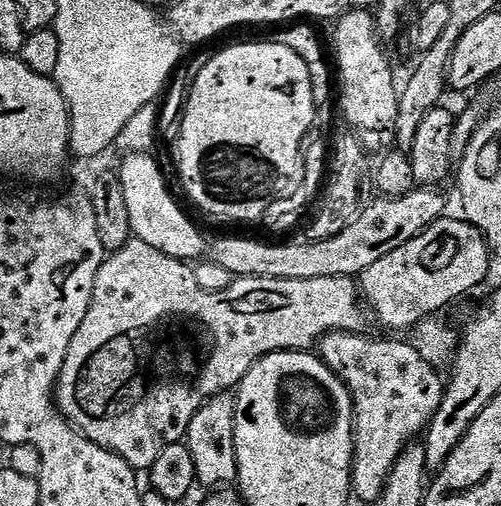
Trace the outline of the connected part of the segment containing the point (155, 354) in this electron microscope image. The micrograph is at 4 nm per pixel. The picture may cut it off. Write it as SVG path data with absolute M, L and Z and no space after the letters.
M132 237L129 242L118 249L117 252L109 254L103 265L98 269L98 277L94 277L94 293L90 301L90 309L86 313L86 318L82 321L82 325L78 325L78 333L74 333L74 341L70 341L70 349L66 353L66 361L60 370L60 376L56 378L54 384L54 398L57 407L60 408L61 415L80 432L81 435L87 437L90 441L94 441L98 445L102 445L106 450L114 452L118 457L122 457L132 466L132 470L137 473L147 472L149 467L154 465L154 461L158 457L158 453L162 453L162 449L166 449L166 445L171 443L181 442L187 436L188 426L194 417L194 413L198 413L198 409L202 409L202 405L208 399L213 399L215 395L223 395L231 392L233 389L239 388L240 382L246 377L246 373L250 373L250 369L262 357L266 357L275 351L308 351L315 348L324 336L330 334L332 331L354 331L357 333L363 332L364 328L364 311L366 315L366 307L362 302L361 292L358 290L358 283L355 278L347 279L346 277L313 277L310 281L286 281L285 279L246 279L243 277L237 278L230 285L230 289L222 289L222 293L206 293L206 289L202 289L202 285L198 285L198 281L194 277L192 267L187 262L176 259L174 256L167 256L166 253L154 249L151 245L146 245L145 241Z

